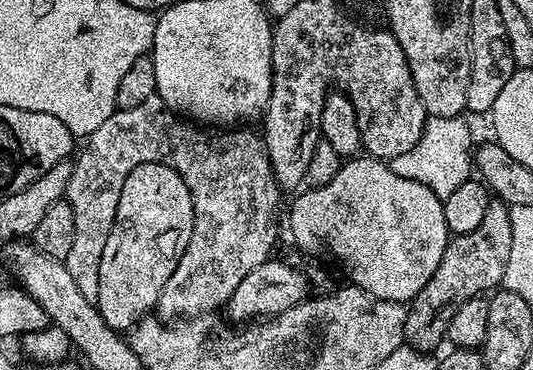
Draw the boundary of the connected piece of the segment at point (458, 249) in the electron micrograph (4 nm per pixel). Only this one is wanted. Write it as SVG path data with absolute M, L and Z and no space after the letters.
M492 200L480 226L469 231L468 234L454 236L451 239L444 250L444 258L440 258L440 266L436 266L436 274L432 274L432 278L428 278L428 286L424 286L424 290L420 290L420 294L416 294L414 299L409 301L404 322L405 343L417 352L433 353L435 351L433 348L446 340L448 322L452 322L456 310L460 310L460 306L464 306L464 302L489 293L501 285L504 278L504 266L508 266L508 253L511 250L512 224L509 205L499 200Z

